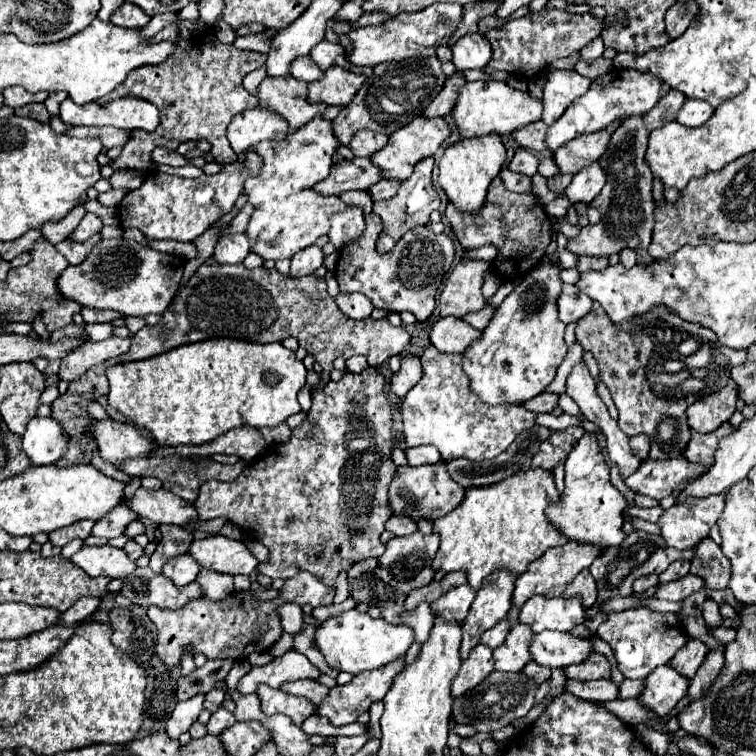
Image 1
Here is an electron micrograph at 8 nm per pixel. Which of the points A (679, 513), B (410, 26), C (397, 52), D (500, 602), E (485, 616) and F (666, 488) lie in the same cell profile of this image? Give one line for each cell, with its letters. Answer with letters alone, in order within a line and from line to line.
A
B C
D E
F

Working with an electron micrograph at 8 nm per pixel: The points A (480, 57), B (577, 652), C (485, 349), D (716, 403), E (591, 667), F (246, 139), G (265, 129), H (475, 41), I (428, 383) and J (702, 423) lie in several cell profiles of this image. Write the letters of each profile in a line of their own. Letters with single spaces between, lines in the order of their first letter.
A H
B
C
D J
E
F G
I

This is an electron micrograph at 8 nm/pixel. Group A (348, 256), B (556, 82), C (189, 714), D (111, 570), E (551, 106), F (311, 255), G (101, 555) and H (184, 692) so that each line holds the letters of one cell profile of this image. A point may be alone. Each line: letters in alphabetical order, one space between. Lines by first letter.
A
B E
C
D G
F
H

